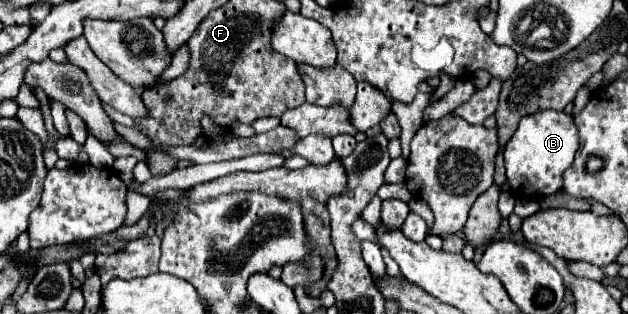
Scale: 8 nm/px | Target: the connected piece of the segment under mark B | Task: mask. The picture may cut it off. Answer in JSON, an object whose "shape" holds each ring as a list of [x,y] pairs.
{"shape":[[[555,109],[525,115],[505,145],[505,167],[513,195],[541,199],[545,195],[557,193],[563,185],[561,175],[573,163],[577,149],[579,133],[571,115]]]}

